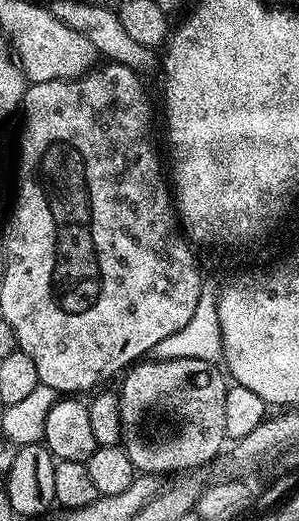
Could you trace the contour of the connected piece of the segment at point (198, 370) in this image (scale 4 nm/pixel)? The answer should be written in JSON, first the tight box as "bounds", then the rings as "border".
{"bounds":[118,359,227,477],"border":[[[154,359],[147,367],[141,367],[125,376],[118,395],[124,446],[128,457],[132,457],[135,472],[164,477],[168,471],[190,471],[212,462],[221,453],[222,443],[227,442],[224,429],[227,376],[221,370],[218,372],[214,363],[199,359]]]}

